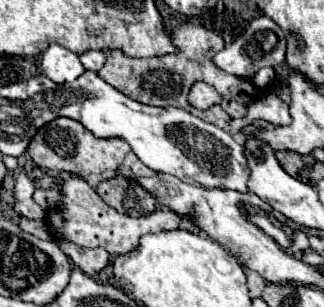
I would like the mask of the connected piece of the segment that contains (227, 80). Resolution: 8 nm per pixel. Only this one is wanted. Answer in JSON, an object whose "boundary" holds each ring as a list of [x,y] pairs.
{"boundary":[[[182,24],[180,28],[172,30],[172,42],[180,48],[180,52],[158,56],[158,58],[128,58],[118,50],[108,50],[106,64],[98,70],[98,76],[106,80],[110,86],[114,86],[118,92],[126,94],[128,98],[134,98],[142,104],[152,104],[152,106],[176,106],[202,118],[204,122],[216,124],[218,128],[224,128],[230,116],[220,106],[212,106],[208,110],[194,108],[186,98],[194,82],[202,80],[214,86],[224,100],[236,100],[236,102],[242,102],[244,106],[248,106],[250,102],[254,102],[256,98],[264,94],[264,90],[256,88],[252,80],[234,78],[234,74],[226,74],[224,70],[218,70],[218,66],[214,66],[212,62],[214,54],[224,48],[224,40],[216,32],[206,30],[200,24]]]}

